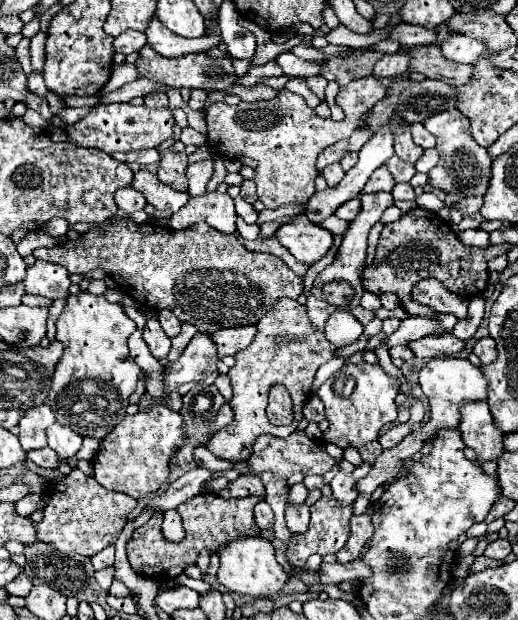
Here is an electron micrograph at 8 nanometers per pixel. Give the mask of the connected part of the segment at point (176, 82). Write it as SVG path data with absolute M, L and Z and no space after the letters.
M144 44L144 48L138 52L140 58L136 60L136 70L138 70L138 78L150 78L156 82L164 82L172 88L204 88L204 90L226 90L228 84L236 82L236 74L232 68L232 60L230 58L210 58L206 52L198 52L198 54L186 54L186 56L176 56L176 58L166 58L160 56L158 52L152 52L152 48L148 48L148 44Z

